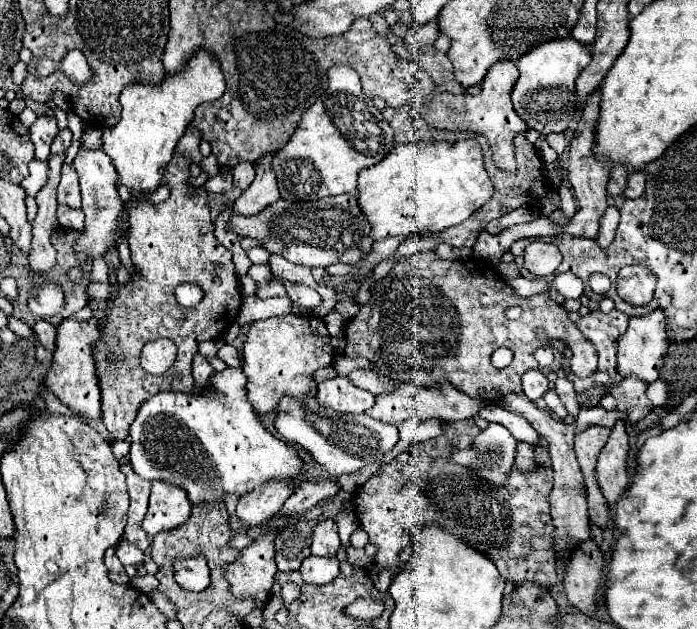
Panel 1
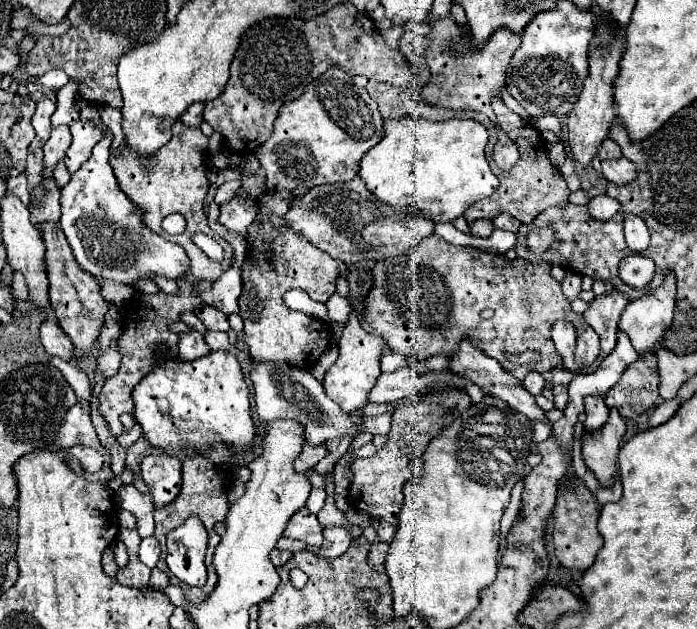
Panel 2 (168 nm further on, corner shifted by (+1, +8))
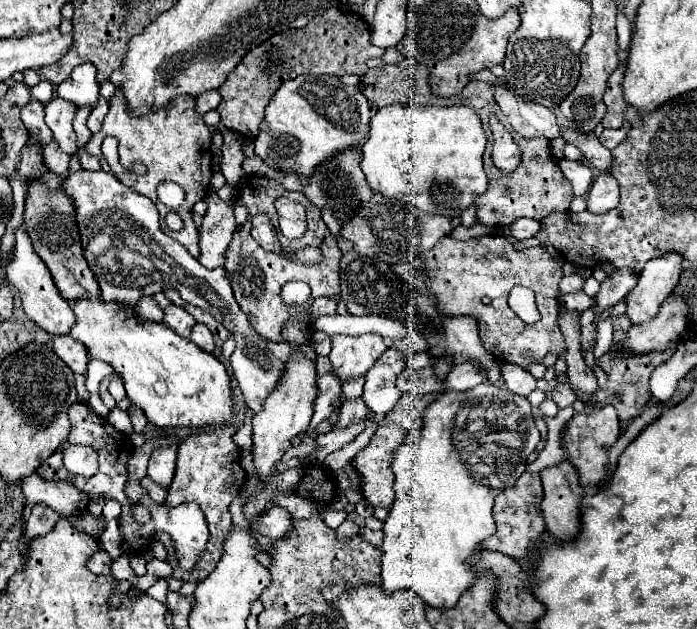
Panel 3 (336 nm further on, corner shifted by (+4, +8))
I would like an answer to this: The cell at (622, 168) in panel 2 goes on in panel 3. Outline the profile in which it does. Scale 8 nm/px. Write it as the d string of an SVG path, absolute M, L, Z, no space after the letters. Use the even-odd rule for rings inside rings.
M561 128L561 136L565 136L565 140L569 140L571 144L579 146L583 156L591 162L591 166L597 172L609 172L613 168L611 152L601 146L601 142L595 138L595 134L581 134L571 128Z

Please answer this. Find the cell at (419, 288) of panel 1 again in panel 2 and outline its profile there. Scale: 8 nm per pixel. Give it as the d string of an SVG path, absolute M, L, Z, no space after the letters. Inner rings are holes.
M432 234L414 250L398 258L386 258L374 266L374 290L366 298L362 328L382 336L392 352L410 356L428 370L446 368L446 356L458 348L462 336L468 336L476 348L492 358L506 358L504 354L508 352L538 350L542 360L520 366L520 370L512 370L506 360L506 368L522 380L530 370L548 372L560 364L562 358L550 338L550 330L556 320L564 320L576 326L576 360L592 364L600 352L598 334L586 326L584 316L572 312L550 268L544 260L506 260L504 254L490 254L474 246L454 246Z

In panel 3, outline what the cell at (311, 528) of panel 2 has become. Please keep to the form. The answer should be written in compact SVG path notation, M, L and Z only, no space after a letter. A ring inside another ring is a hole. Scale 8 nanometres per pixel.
M273 506L267 514L263 514L263 518L257 518L255 530L259 530L261 536L267 536L271 540L285 538L287 532L293 530L293 514L285 508Z

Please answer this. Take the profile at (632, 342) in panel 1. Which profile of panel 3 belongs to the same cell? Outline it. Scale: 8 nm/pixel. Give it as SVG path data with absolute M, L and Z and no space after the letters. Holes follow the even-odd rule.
M671 252L661 258L655 258L645 264L639 274L637 286L627 294L627 318L631 324L641 324L655 314L659 314L659 306L669 298L681 274L681 256Z

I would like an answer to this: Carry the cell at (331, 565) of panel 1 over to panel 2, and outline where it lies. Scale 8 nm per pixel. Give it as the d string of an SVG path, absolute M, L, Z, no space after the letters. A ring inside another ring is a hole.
M346 526L324 528L324 542L322 542L318 554L322 558L338 558L340 554L344 554L348 550L350 542L352 542L352 536Z

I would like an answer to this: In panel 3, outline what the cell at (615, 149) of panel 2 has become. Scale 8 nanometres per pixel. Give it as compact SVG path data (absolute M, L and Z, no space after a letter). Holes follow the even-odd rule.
M625 124L623 128L619 128L619 130L607 130L607 128L605 128L605 130L601 132L599 140L601 140L601 144L603 144L605 148L613 150L613 148L619 146L619 142L625 138L625 134L627 134L627 124Z

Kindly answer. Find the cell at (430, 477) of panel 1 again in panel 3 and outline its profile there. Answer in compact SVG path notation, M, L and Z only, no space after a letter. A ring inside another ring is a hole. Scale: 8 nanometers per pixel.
M401 394L399 402L393 406L393 410L381 420L379 430L373 434L369 446L365 450L361 450L355 460L353 460L353 468L359 472L361 476L361 492L363 498L371 504L371 506L383 506L383 508L391 508L391 504L395 502L395 492L393 492L393 482L395 482L395 474L391 470L391 462L395 456L395 450L405 442L405 438L413 432L413 430L421 430L421 416L427 410L427 406L437 400L439 394Z

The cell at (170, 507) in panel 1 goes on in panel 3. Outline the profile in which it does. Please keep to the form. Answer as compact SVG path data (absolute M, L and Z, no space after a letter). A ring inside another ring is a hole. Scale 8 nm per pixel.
M169 446L169 448L157 448L151 458L149 458L149 468L147 468L147 476L167 488L173 480L175 474L175 456L177 456L177 446Z

